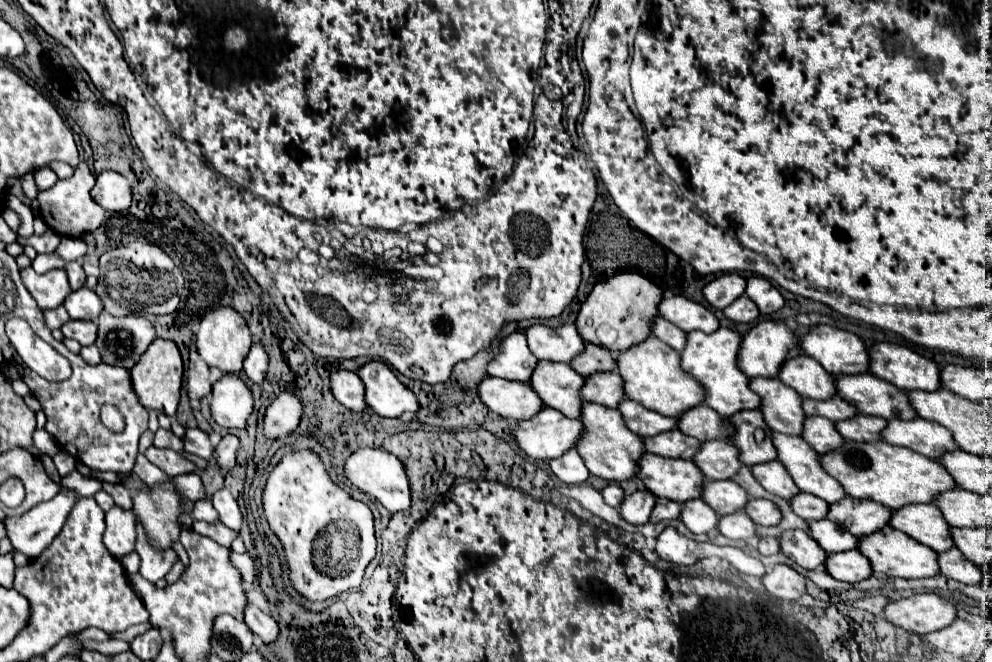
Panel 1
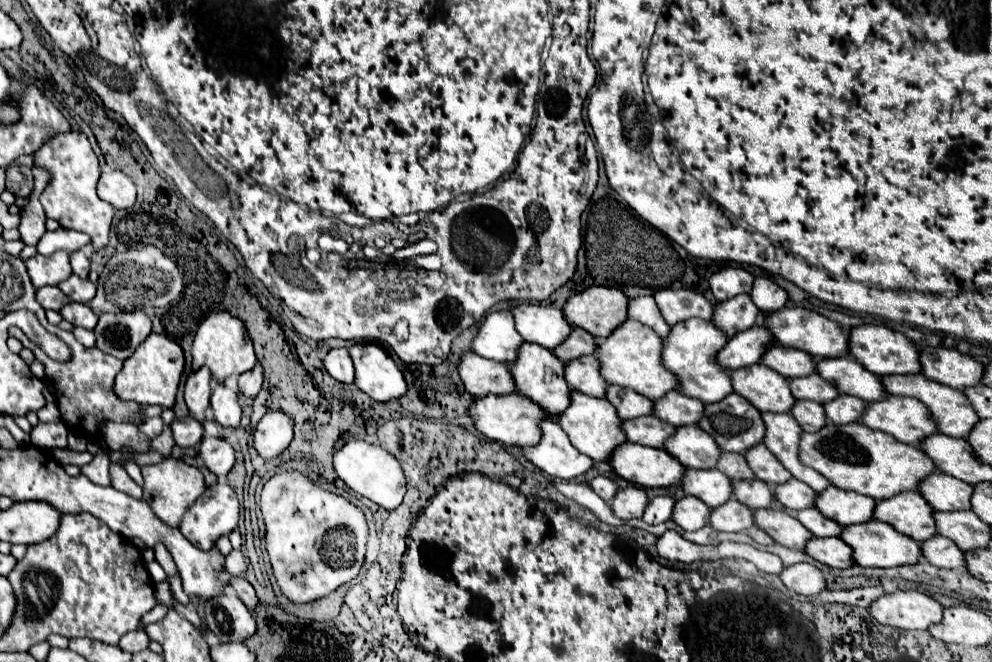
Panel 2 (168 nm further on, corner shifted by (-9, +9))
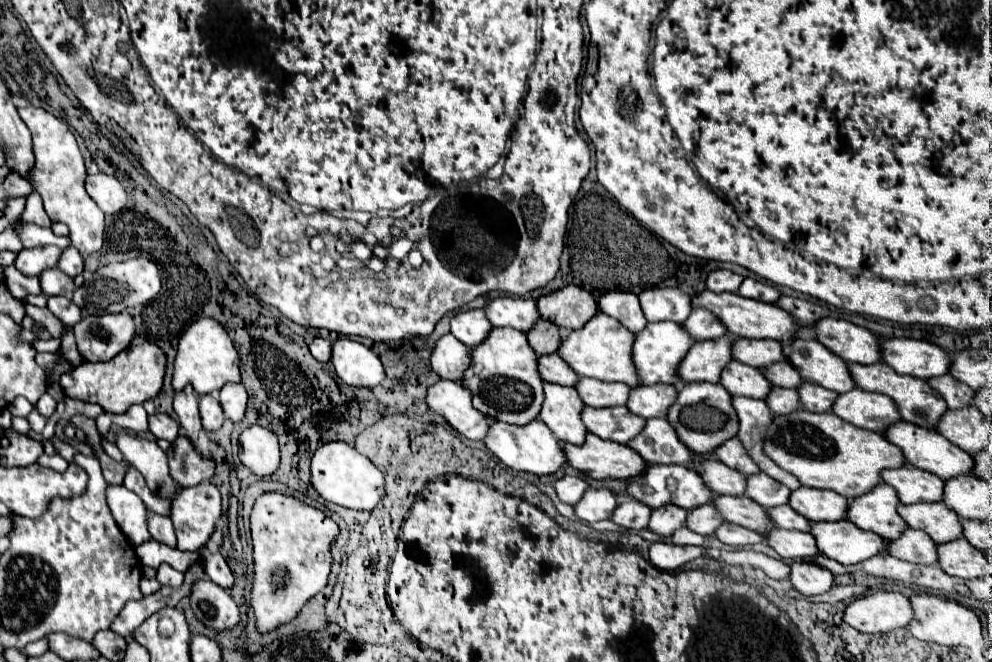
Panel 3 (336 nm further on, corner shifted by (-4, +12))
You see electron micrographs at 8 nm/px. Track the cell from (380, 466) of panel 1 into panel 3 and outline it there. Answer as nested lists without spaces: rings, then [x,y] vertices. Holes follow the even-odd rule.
[[[347,442],[323,444],[311,460],[311,484],[329,502],[355,510],[373,510],[385,496],[383,472]]]

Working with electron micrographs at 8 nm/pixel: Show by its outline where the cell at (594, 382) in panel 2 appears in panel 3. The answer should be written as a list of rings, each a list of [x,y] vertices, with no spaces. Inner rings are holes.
[[[559,354],[541,356],[539,372],[545,382],[555,382],[555,384],[563,384],[563,386],[575,386],[579,382],[579,374]]]

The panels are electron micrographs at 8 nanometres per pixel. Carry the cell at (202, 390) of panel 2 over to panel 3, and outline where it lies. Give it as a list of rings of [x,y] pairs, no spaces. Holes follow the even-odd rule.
[[[191,384],[175,394],[173,408],[177,412],[177,420],[181,424],[181,430],[195,444],[197,442],[197,434],[201,432],[203,426],[201,426],[201,416],[199,416],[199,396],[191,388]]]

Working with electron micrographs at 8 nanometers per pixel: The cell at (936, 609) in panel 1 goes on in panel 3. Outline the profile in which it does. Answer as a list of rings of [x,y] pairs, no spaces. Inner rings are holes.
[[[877,592],[857,598],[845,610],[845,622],[859,632],[891,632],[913,620],[911,600],[901,592]]]

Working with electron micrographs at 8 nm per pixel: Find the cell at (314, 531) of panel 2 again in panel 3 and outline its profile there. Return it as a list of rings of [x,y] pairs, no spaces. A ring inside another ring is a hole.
[[[265,492],[251,512],[253,542],[253,592],[251,606],[259,632],[277,628],[299,614],[309,598],[327,586],[333,554],[331,546],[341,534],[337,522],[327,512],[305,504],[301,498],[283,492]]]

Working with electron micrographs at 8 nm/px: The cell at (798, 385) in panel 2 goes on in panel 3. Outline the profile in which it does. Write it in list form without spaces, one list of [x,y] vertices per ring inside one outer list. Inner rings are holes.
[[[787,360],[779,362],[779,364],[773,364],[771,368],[765,368],[763,374],[773,382],[773,386],[799,388],[803,384],[803,378],[799,376],[799,372]]]

